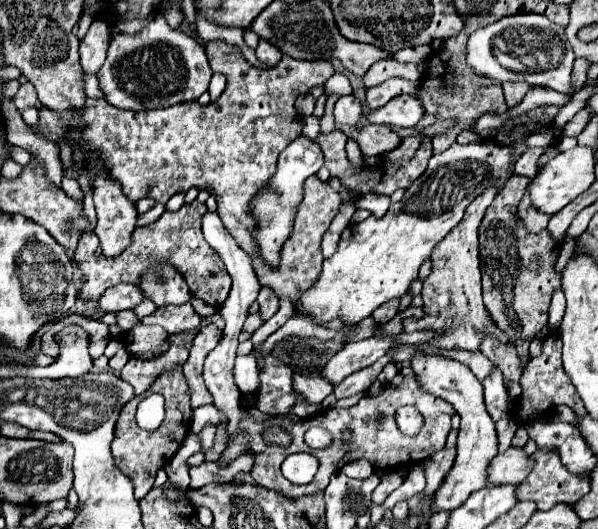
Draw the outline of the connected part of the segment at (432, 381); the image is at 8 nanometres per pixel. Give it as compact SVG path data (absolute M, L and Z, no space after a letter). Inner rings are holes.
M414 353L410 357L410 367L414 375L418 377L418 385L422 385L424 393L432 393L448 401L462 417L460 431L458 431L458 455L456 461L446 475L442 487L436 491L434 497L434 513L436 511L452 511L460 507L472 491L478 491L488 485L486 471L490 467L490 461L498 455L498 437L492 417L486 413L484 407L484 395L482 395L482 383L476 379L476 375L460 361L430 355L430 353Z

